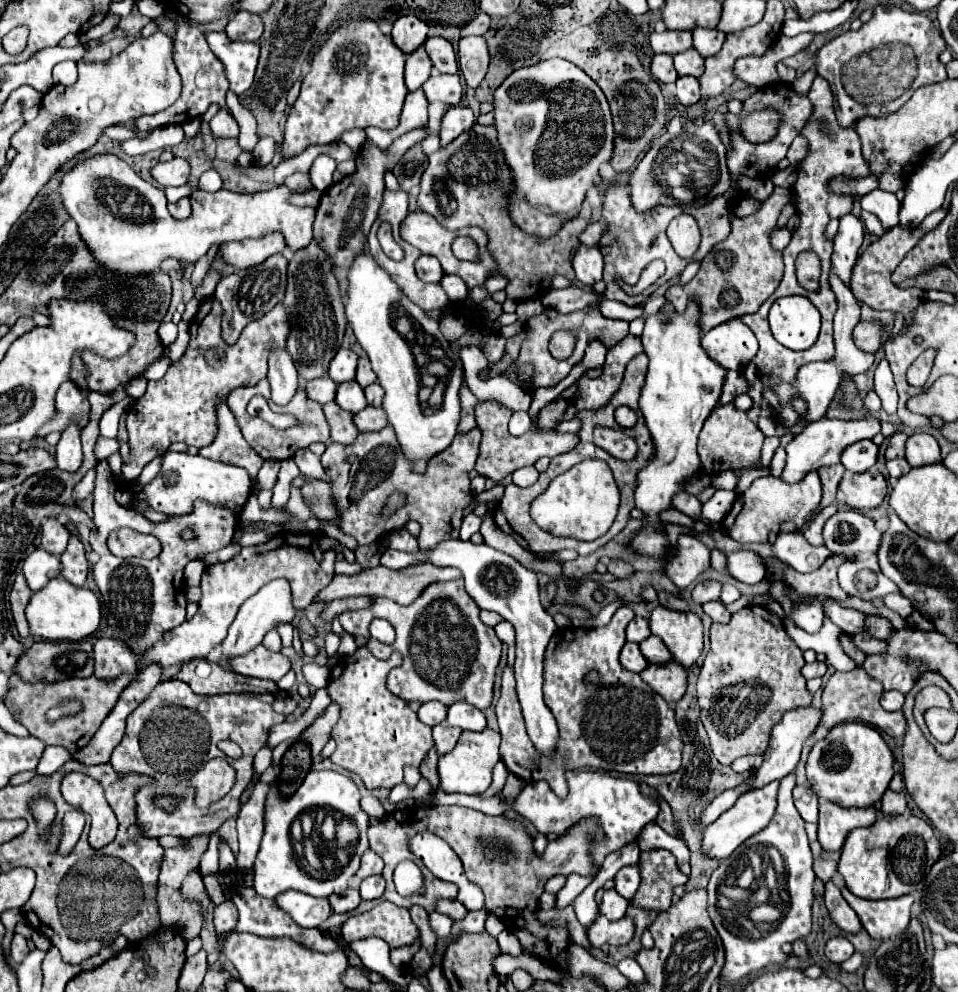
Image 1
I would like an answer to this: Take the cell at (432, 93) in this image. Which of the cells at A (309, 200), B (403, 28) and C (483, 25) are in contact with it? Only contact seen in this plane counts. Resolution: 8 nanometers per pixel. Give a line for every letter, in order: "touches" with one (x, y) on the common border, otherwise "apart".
A: apart
B: apart
C: apart

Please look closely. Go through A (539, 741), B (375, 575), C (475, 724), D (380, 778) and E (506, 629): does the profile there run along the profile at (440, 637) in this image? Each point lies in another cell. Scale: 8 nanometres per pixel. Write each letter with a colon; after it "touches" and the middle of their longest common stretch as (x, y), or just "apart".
A: touches (468, 594)
B: touches (418, 596)
C: touches (468, 703)
D: touches (393, 693)
E: touches (497, 635)

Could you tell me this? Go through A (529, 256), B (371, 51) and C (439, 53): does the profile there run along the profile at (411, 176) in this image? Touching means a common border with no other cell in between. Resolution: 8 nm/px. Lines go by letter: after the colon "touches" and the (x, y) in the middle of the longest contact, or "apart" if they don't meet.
A: touches (424, 170)
B: apart
C: apart

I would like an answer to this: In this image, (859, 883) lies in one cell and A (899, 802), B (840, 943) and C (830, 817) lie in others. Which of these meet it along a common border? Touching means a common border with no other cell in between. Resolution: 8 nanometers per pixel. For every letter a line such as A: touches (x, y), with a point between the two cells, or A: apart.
A: touches (894, 813)
B: apart
C: touches (856, 828)

